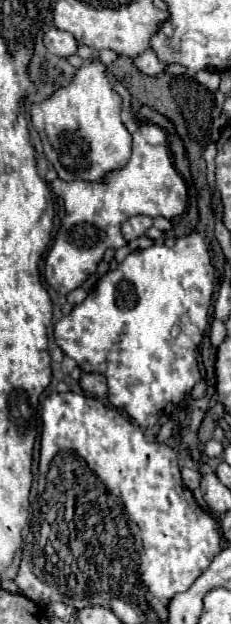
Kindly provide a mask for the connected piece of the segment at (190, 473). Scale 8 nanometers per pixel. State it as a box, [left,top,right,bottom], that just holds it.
[181,468,201,491]

